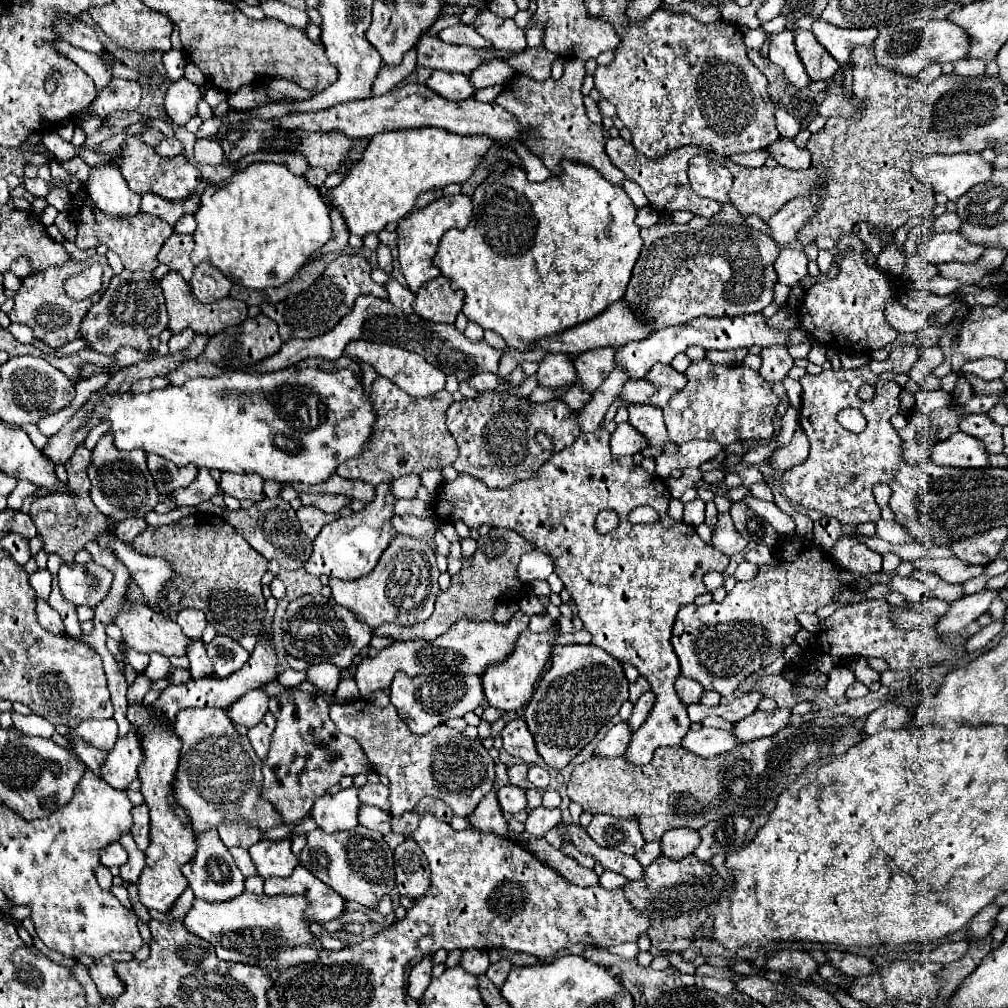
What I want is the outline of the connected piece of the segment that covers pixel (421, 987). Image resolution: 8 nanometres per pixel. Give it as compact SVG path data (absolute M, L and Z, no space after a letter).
M423 956L423 960L411 970L409 986L407 986L407 992L411 998L419 1000L423 996L425 988L431 984L431 970L433 970L433 958L431 956Z

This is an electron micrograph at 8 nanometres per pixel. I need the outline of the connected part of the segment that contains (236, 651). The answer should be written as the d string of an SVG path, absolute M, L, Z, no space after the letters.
M217 636L213 642L209 642L207 656L213 662L211 676L217 676L217 678L225 678L237 672L249 660L249 652L243 650L239 642L229 640L227 636Z

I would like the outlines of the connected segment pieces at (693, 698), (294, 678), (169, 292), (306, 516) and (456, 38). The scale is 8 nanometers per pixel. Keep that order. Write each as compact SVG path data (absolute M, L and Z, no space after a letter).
M677 676L677 682L675 682L675 690L681 698L683 704L693 704L693 702L699 702L699 696L703 692L701 684L697 684L697 680L691 680L691 678L685 678L685 676Z
M285 670L281 672L281 680L279 684L285 684L285 686L293 686L293 684L301 684L307 680L307 672L297 672L297 670Z
M169 272L161 278L161 288L163 288L163 296L167 302L167 312L169 312L169 330L173 334L183 332L185 328L191 328L195 334L205 334L205 336L213 336L229 326L237 326L241 322L247 320L247 304L243 300L235 300L235 298L221 298L213 304L201 304L193 292L191 286L179 276L179 272Z
M301 506L297 510L297 518L299 518L299 524L301 524L301 530L303 534L309 538L309 540L315 540L317 534L321 532L321 528L333 520L339 518L339 514L327 514L315 506Z
M457 24L451 28L445 28L437 34L443 42L449 44L465 44L465 46L473 46L473 48L487 48L491 46L485 38L481 38L475 28L471 24Z

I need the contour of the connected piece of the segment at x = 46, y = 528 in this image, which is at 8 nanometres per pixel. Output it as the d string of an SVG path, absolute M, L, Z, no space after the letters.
M79 446L75 454L67 460L67 474L69 474L69 488L73 488L75 498L63 494L45 494L31 506L33 522L37 524L39 536L43 538L45 552L57 552L65 564L73 562L73 556L89 542L101 528L113 528L113 520L103 516L95 504L89 500L91 482L87 478L87 466L91 462L91 452L85 446Z

